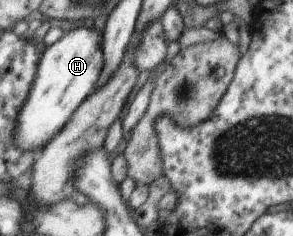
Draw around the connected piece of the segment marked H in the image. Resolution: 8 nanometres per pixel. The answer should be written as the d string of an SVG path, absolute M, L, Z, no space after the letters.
M76 28L48 47L34 91L22 109L22 119L18 121L18 147L24 151L45 150L65 130L70 119L85 105L86 99L94 94L105 67L105 33L95 28Z

